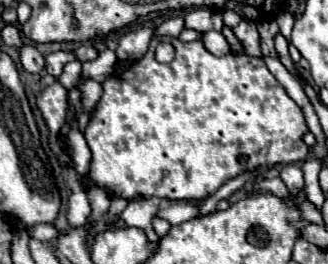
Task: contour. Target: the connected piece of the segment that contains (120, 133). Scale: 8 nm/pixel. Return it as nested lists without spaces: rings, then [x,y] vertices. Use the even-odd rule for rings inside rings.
[[[175,37],[153,39],[143,59],[103,83],[101,101],[85,131],[93,155],[89,177],[99,187],[129,201],[139,197],[203,201],[225,181],[243,171],[303,161],[307,157],[307,145],[303,143],[307,131],[309,127],[303,109],[287,95],[285,87],[275,79],[261,57],[245,53],[215,57],[201,41],[181,43]],[[159,41],[169,41],[175,47],[171,63],[159,63],[155,59],[155,47]]]

